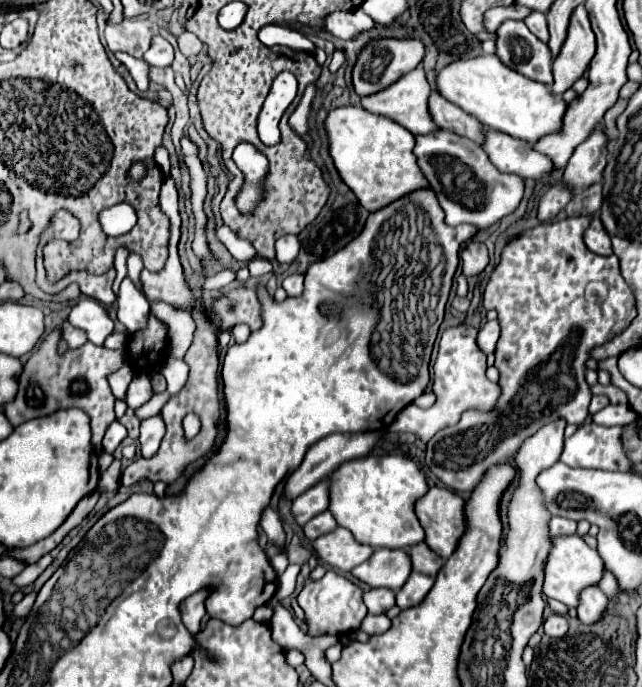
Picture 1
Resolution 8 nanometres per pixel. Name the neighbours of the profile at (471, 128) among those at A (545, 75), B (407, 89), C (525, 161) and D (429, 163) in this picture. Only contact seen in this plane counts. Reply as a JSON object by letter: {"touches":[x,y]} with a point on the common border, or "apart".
{"A":"apart","B":{"touches":[431,113]},"C":{"touches":[485,137]},"D":{"touches":[460,135]}}

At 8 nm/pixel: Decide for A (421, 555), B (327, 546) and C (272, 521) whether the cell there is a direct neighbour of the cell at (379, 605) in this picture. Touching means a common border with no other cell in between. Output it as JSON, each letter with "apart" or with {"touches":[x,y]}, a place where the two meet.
{"A":"apart","B":"apart","C":"apart"}

